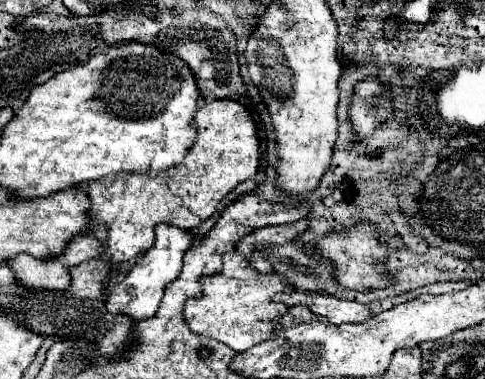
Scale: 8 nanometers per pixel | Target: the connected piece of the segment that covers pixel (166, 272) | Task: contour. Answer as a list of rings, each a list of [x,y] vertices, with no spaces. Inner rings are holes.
[[[160,223],[156,227],[156,243],[138,259],[138,263],[130,269],[130,273],[114,289],[110,289],[110,293],[106,297],[108,313],[124,315],[132,323],[140,323],[140,321],[154,317],[154,313],[158,311],[158,305],[162,301],[164,287],[178,277],[178,273],[182,269],[182,257],[184,257],[186,249],[192,245],[192,241],[194,241],[194,235],[190,231]]]

